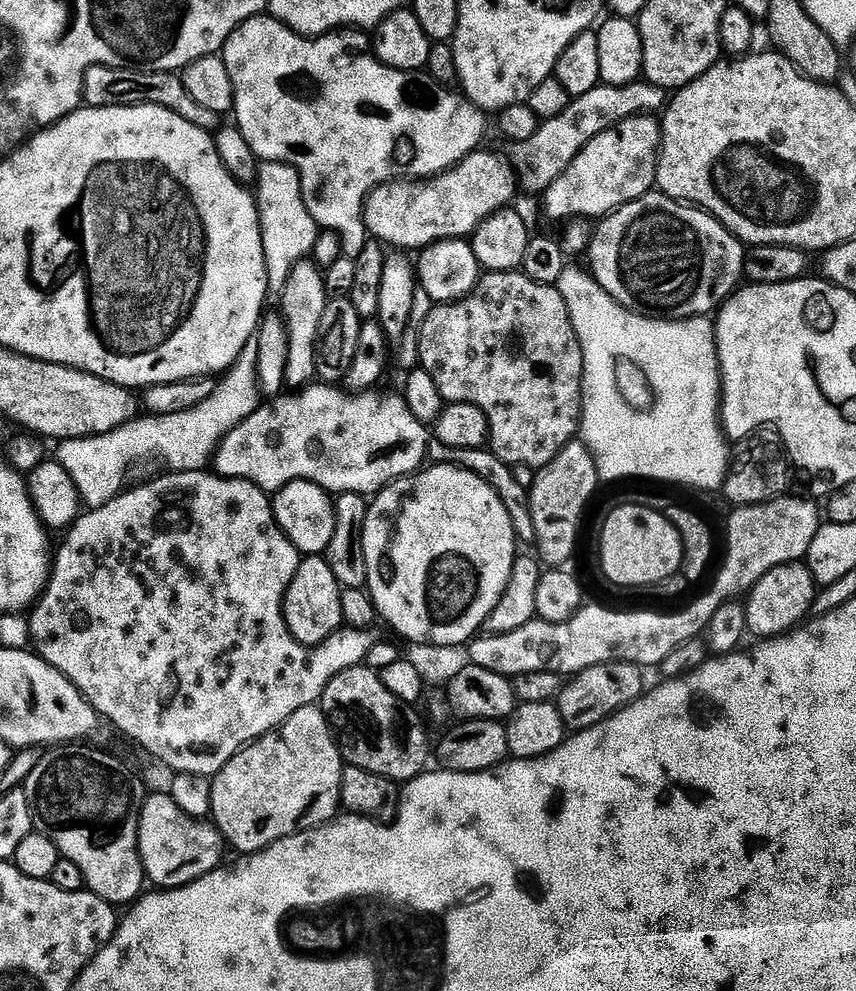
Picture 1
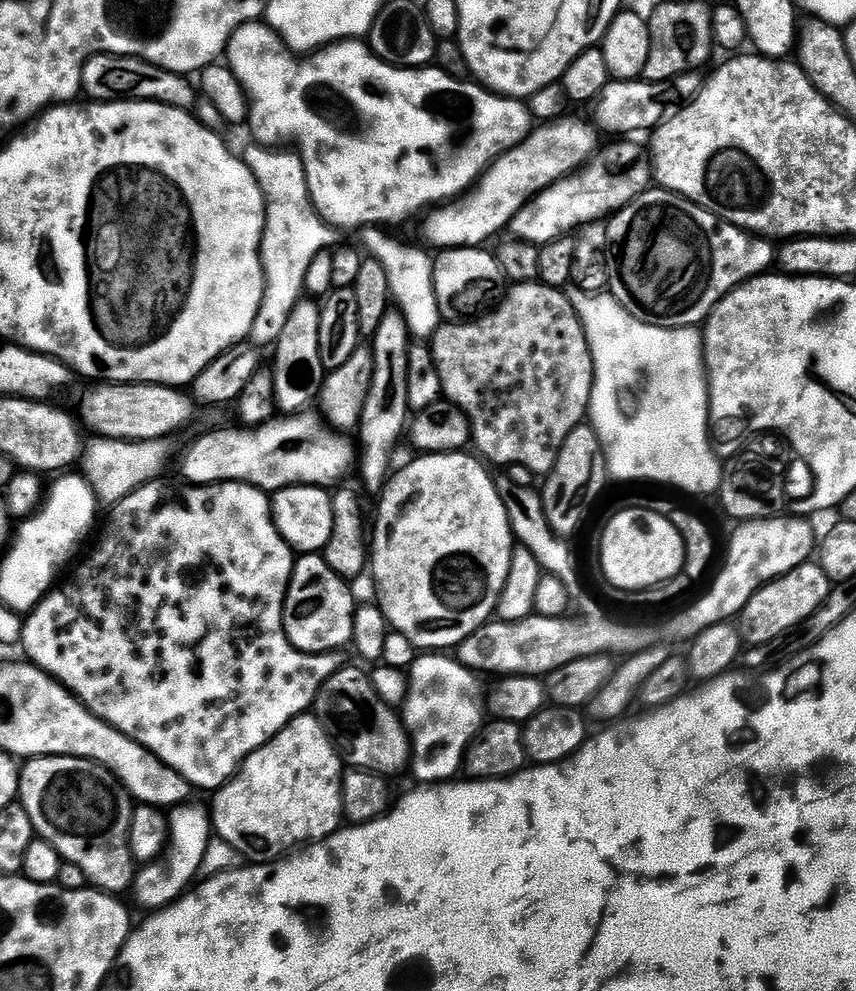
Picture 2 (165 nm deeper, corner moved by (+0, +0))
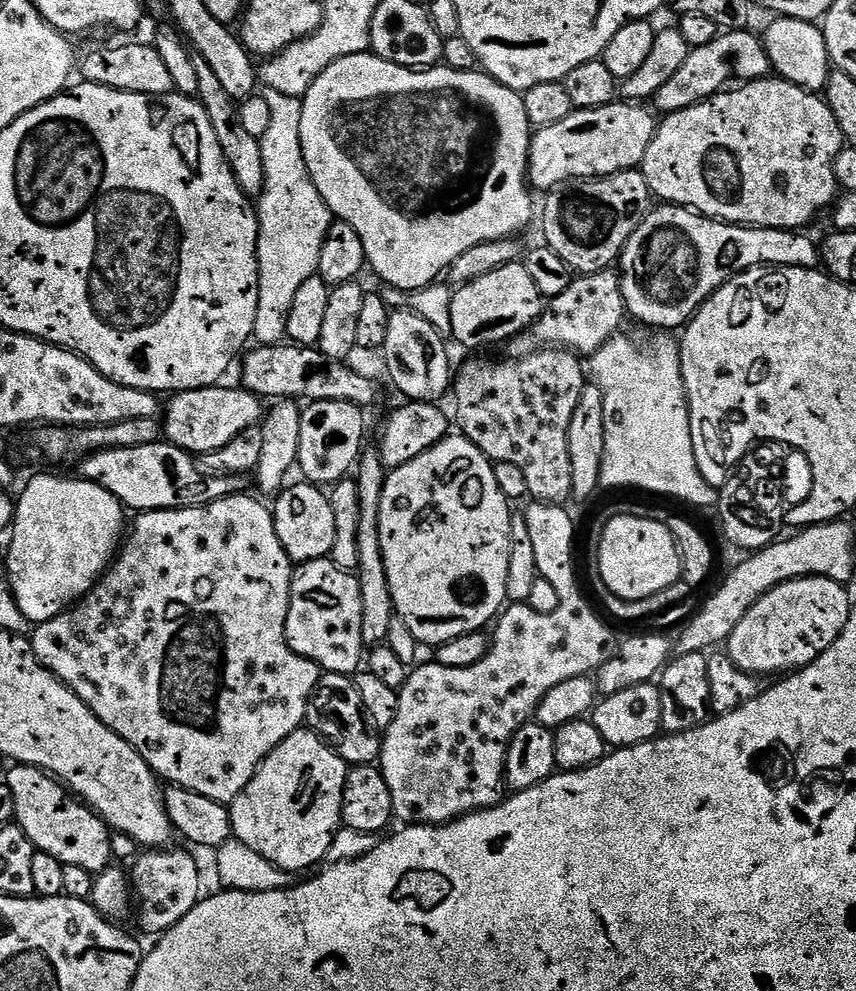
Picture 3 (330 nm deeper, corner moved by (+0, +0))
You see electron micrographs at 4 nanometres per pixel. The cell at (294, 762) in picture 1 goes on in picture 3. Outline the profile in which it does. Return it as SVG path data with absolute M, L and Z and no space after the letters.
M297 730L290 733L269 756L256 767L250 782L230 805L232 834L254 854L262 854L266 862L281 868L285 874L315 869L327 857L342 827L342 794L346 786L349 765L315 731Z

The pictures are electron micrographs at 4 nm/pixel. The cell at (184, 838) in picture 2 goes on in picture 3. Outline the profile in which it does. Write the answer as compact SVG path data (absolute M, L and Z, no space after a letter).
M161 846L137 855L130 869L130 887L135 907L140 907L140 924L155 934L163 934L182 922L182 918L186 918L202 898L200 868L195 858L180 848L172 847Z

